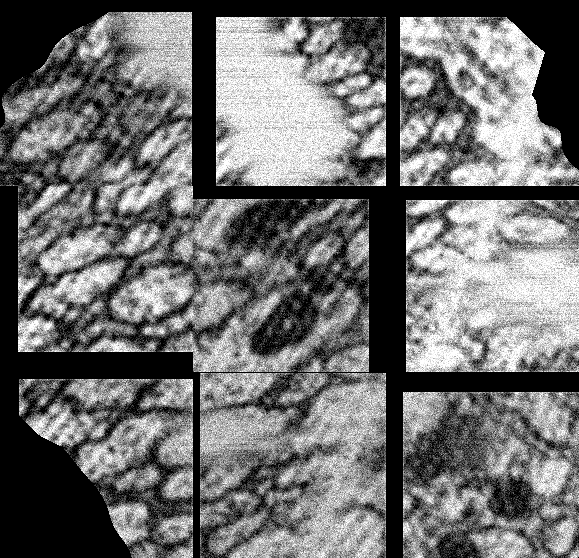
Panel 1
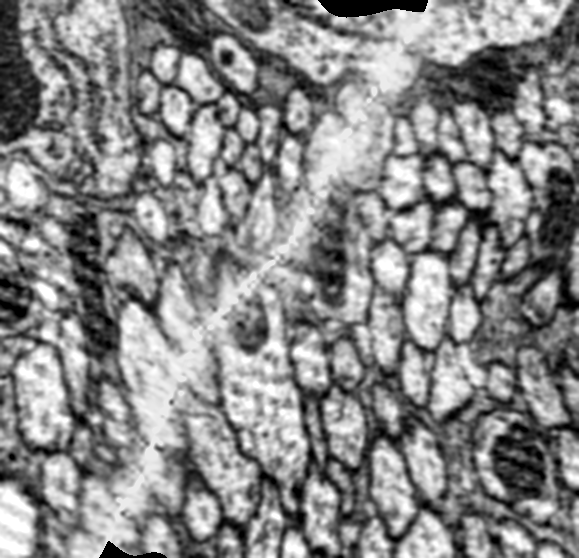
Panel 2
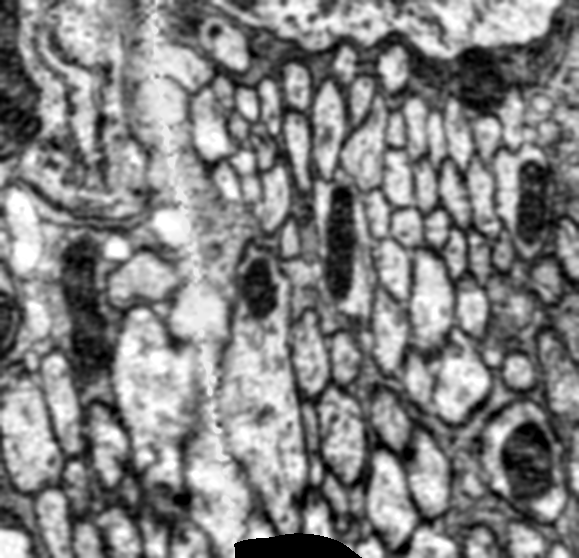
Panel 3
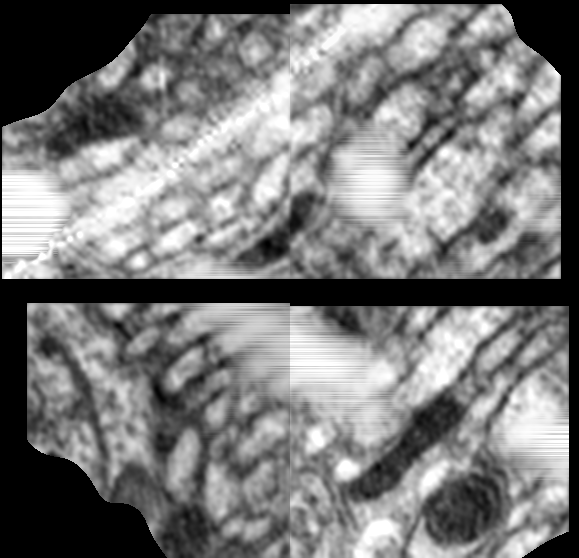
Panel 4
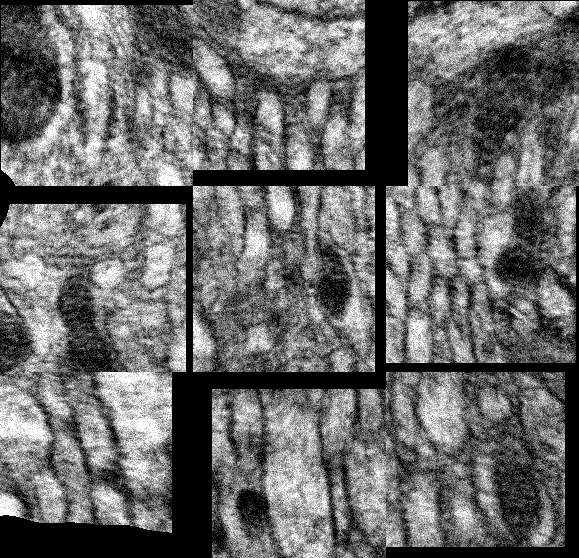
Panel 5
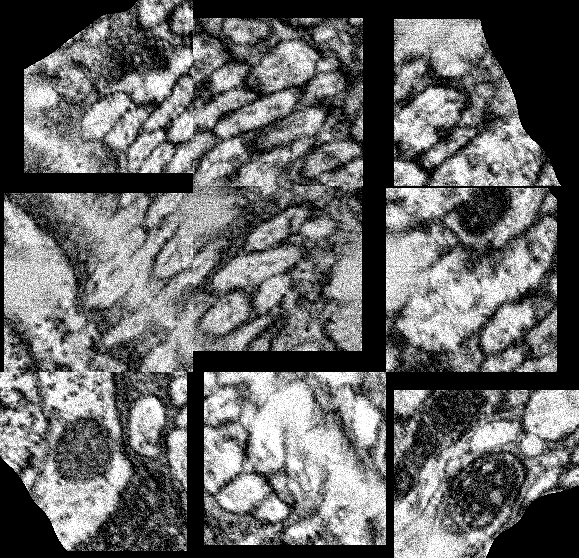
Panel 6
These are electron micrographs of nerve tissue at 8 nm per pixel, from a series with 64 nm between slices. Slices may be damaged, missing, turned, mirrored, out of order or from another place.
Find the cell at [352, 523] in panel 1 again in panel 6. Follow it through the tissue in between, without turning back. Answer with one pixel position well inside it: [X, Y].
[560, 407]

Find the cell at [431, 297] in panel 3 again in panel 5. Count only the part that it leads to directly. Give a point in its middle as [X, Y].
[419, 331]

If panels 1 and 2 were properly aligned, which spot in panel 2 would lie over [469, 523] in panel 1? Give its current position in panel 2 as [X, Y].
[24, 265]

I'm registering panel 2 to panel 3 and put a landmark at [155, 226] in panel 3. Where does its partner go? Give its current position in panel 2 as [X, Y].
[141, 225]

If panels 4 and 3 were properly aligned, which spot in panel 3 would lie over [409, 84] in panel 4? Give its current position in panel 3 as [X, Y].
[363, 481]

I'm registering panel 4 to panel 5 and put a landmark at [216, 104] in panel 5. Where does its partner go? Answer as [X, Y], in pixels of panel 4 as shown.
[216, 423]

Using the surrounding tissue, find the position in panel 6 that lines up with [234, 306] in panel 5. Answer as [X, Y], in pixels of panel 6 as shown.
[298, 264]

